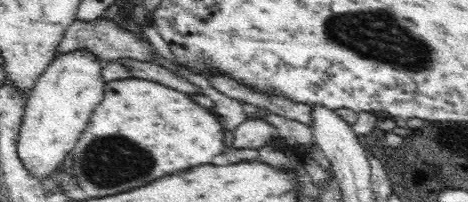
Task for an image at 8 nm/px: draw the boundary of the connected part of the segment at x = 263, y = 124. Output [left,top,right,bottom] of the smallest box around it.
[221,119,279,156]

